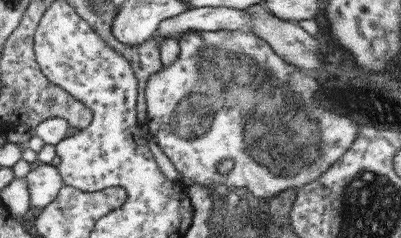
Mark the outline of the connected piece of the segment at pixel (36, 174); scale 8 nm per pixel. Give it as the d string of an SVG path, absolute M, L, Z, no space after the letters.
M45 164L29 171L25 176L29 183L30 206L45 208L53 202L64 182L56 166Z

